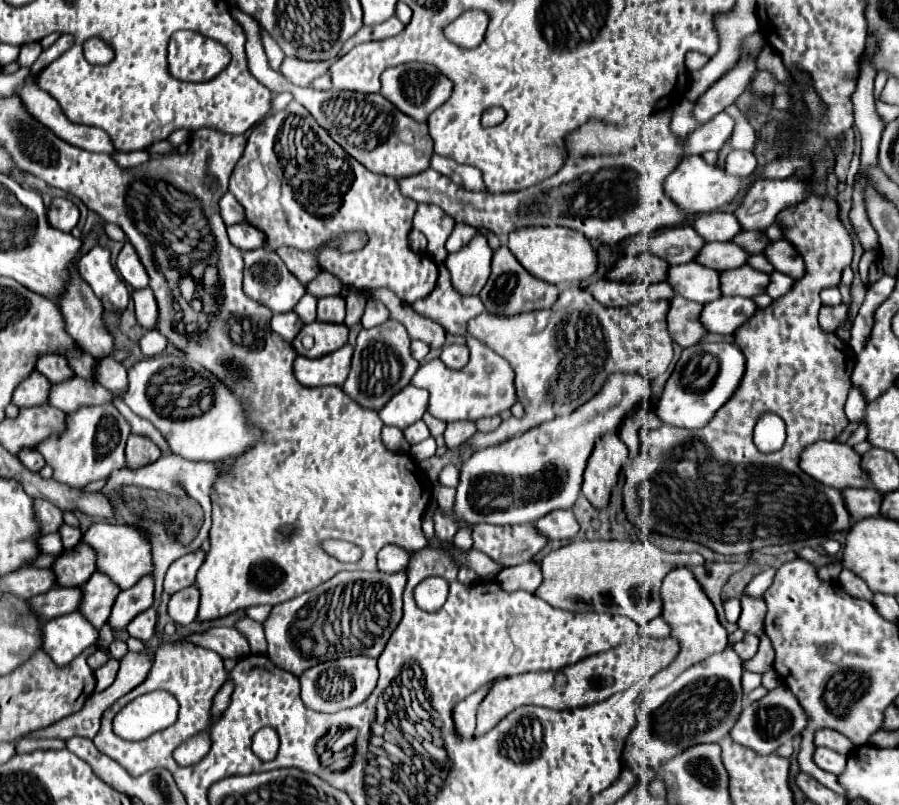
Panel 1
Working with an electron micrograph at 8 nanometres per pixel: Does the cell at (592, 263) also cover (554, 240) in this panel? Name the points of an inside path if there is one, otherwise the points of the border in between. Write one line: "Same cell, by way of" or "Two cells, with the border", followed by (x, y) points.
Same cell, by way of (570, 256)

